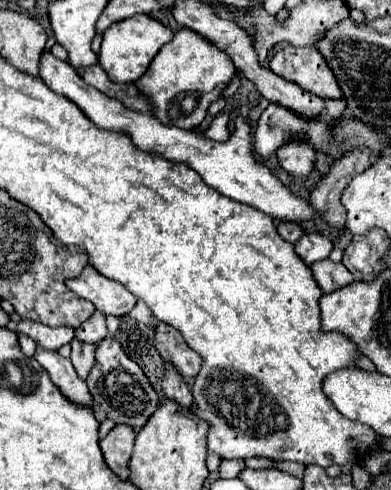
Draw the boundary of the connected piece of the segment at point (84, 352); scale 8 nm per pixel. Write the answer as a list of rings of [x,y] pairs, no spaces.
[[[73,339],[71,341],[71,363],[81,379],[87,379],[89,369],[93,367],[93,361],[95,361],[95,345]]]

